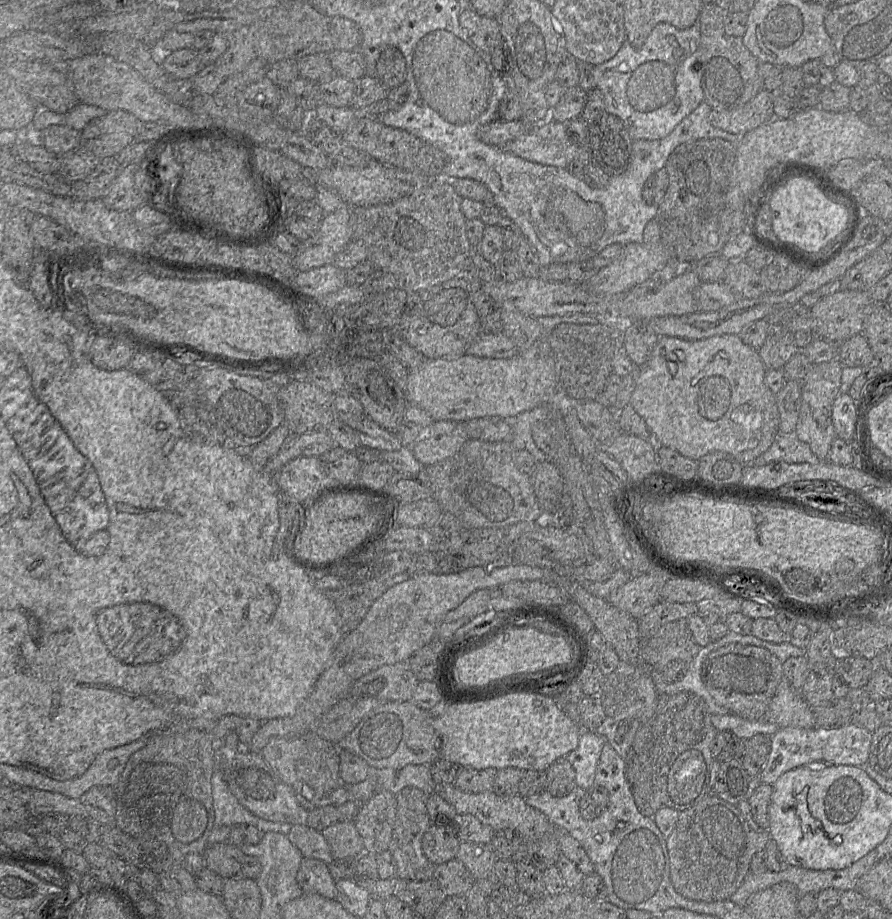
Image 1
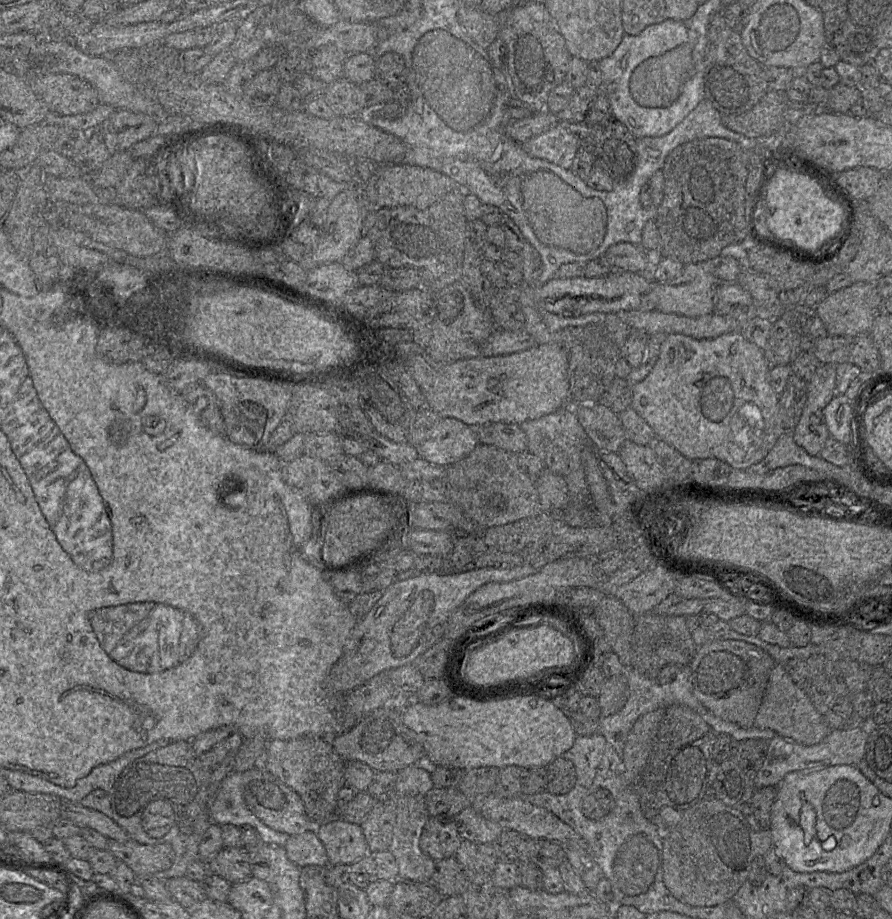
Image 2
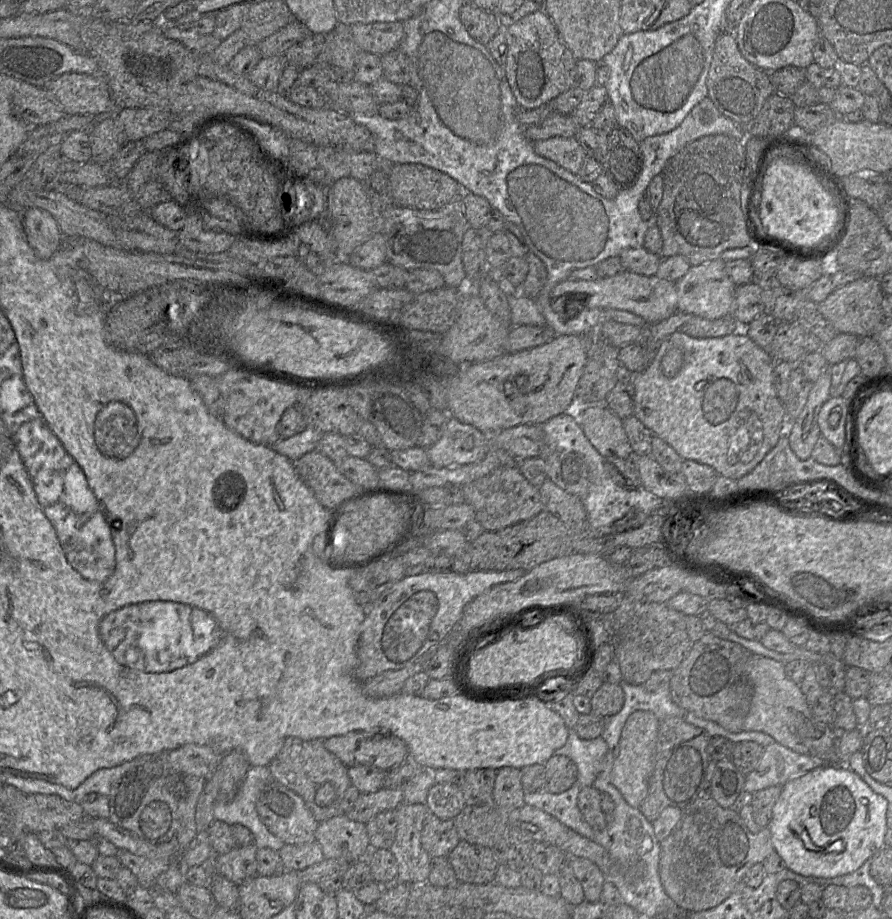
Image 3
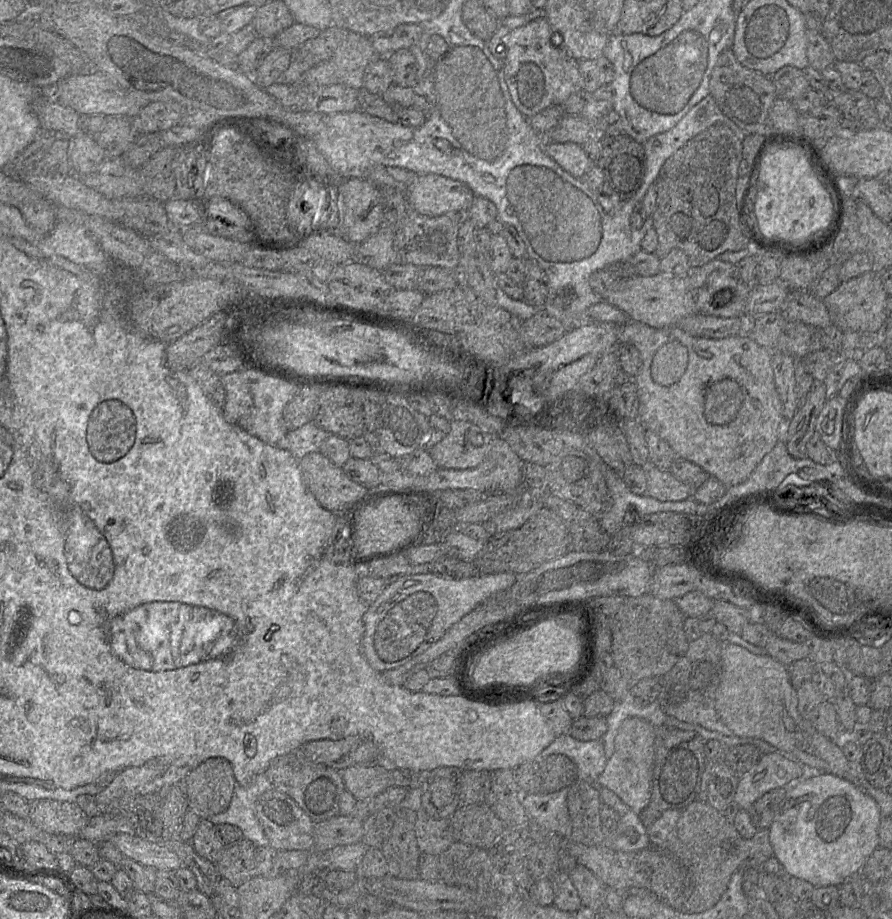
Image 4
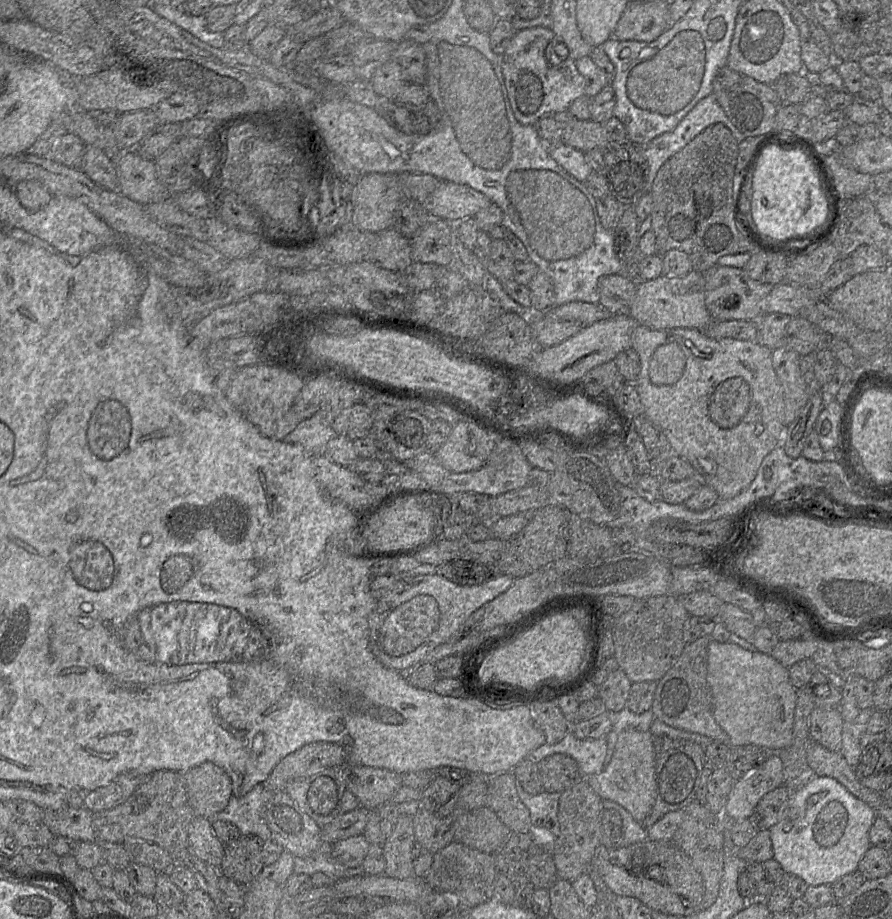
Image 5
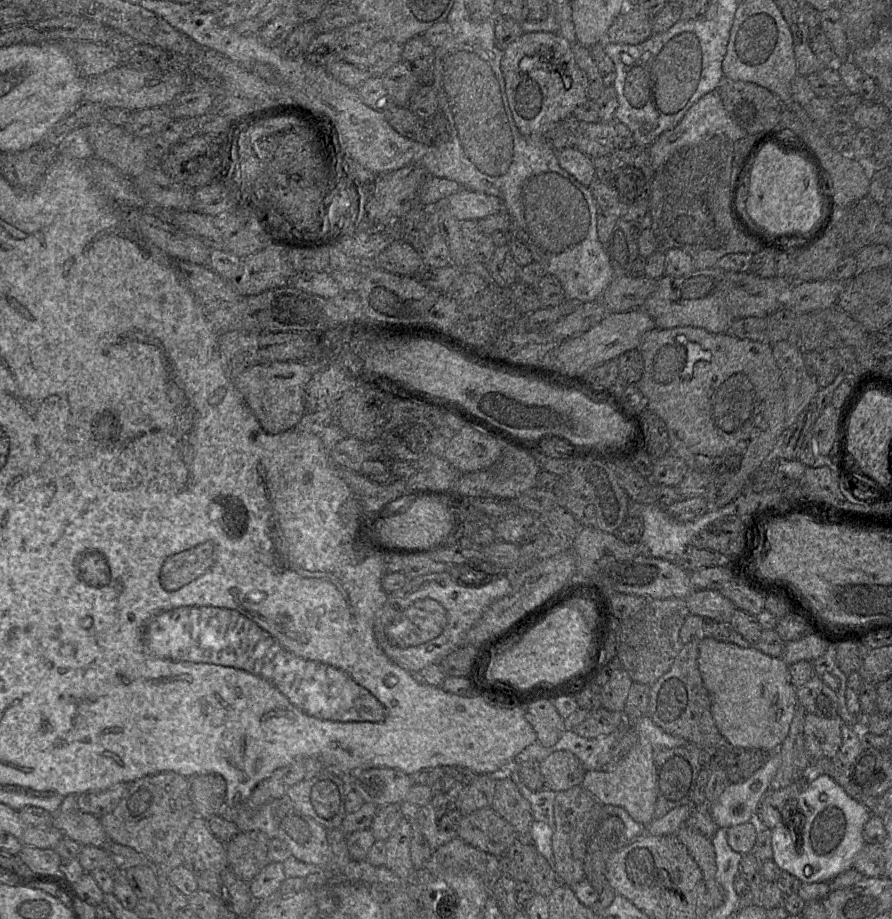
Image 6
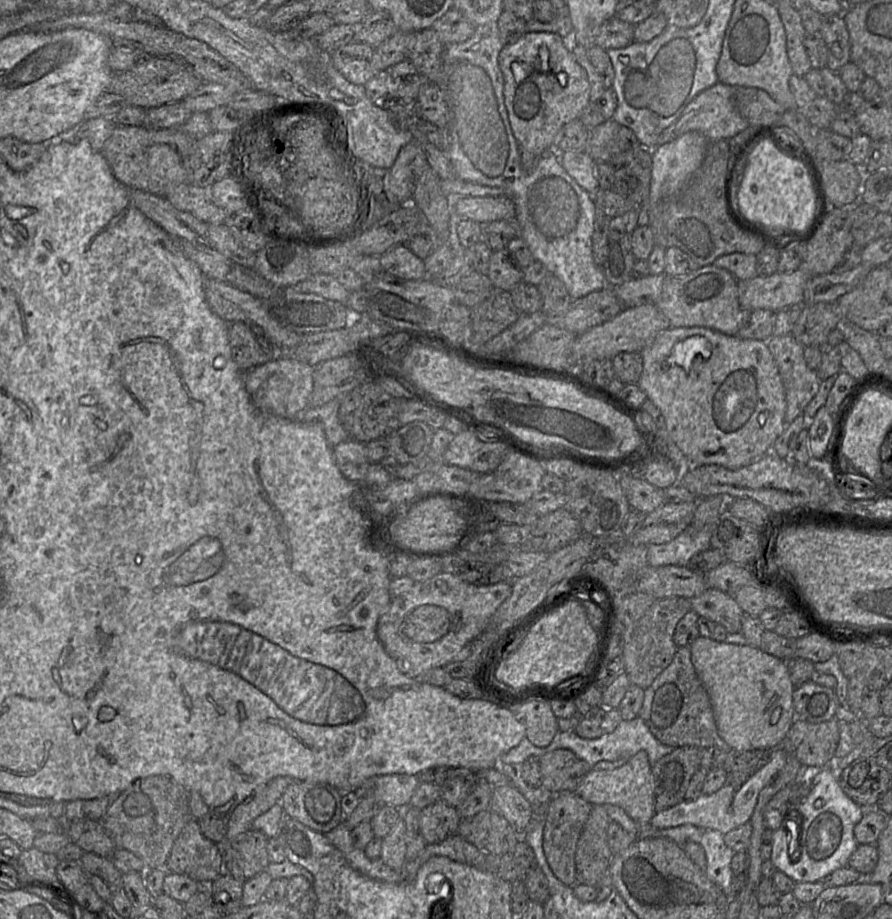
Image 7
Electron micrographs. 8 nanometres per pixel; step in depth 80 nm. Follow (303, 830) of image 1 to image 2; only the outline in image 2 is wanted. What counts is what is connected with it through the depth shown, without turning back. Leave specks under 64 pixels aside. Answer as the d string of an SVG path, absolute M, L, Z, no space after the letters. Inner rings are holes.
M316 829L290 835L283 847L289 860L299 867L329 865L326 849L318 838Z

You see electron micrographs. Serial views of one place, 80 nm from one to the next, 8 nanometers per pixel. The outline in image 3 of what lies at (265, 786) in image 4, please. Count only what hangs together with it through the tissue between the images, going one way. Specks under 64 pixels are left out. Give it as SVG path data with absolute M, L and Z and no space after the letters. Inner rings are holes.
M254 766L248 770L233 800L227 803L216 803L213 816L216 820L229 825L241 824L253 834L254 844L263 849L262 832L258 828L260 820L256 802L263 787L272 781L269 766Z

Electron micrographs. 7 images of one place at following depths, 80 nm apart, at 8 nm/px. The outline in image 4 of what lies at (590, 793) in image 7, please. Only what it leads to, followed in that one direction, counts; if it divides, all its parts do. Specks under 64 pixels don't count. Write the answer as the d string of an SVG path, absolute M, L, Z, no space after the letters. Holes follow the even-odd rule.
M629 717L620 725L615 741L614 752L607 760L596 785L614 792L633 812L639 814L648 805L652 793L652 768L656 728L639 717Z

